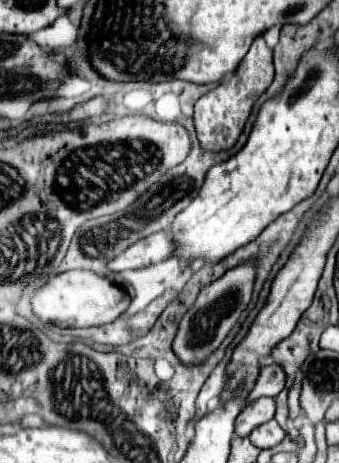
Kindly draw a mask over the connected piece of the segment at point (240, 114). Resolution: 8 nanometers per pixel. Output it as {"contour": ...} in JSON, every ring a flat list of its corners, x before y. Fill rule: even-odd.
{"contour":[[257,35,249,53,239,63,237,71,195,103,193,119,195,119,195,131,197,131,197,139,201,141,201,147,211,151,231,149,251,115,253,103,267,91,271,83,273,83,273,49,267,47,263,35]]}

